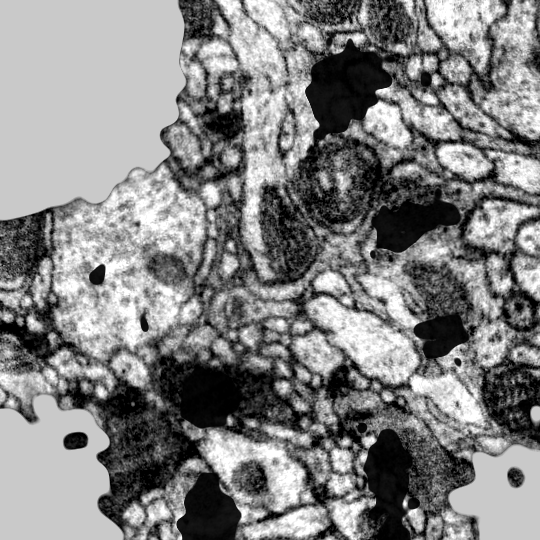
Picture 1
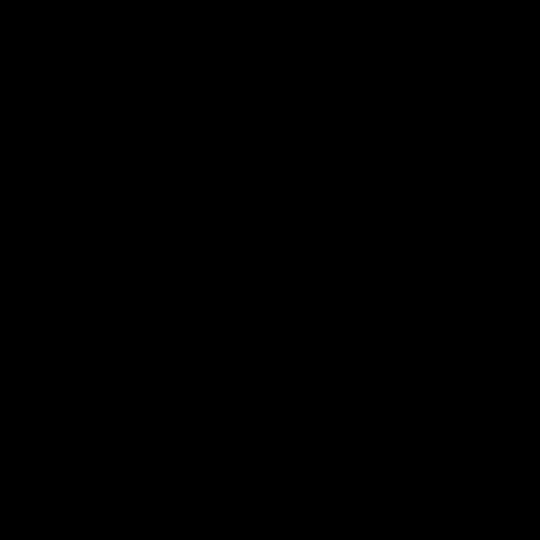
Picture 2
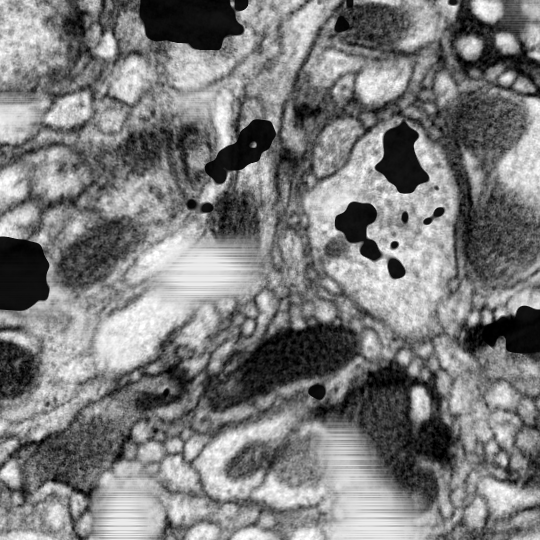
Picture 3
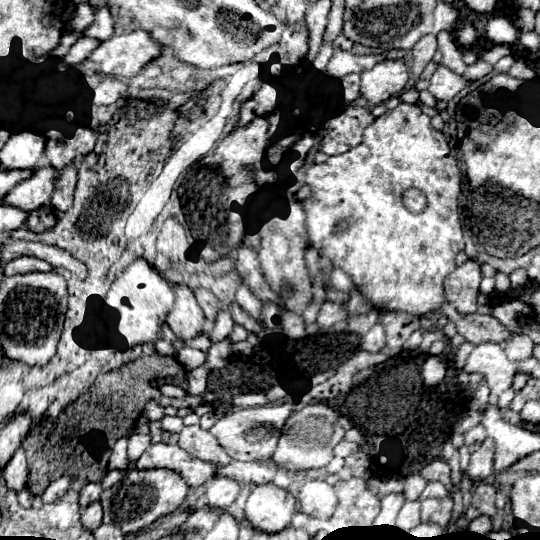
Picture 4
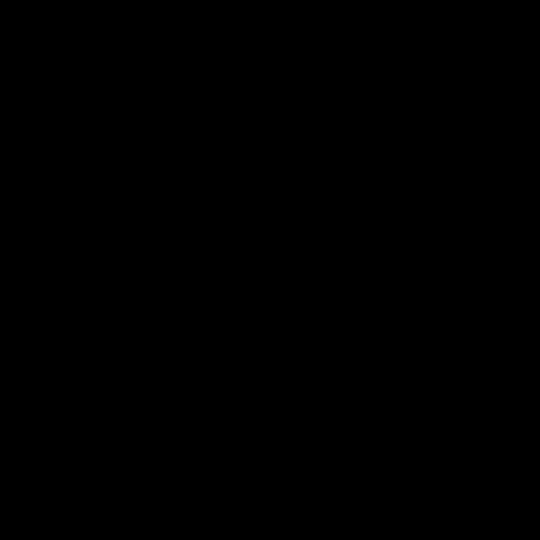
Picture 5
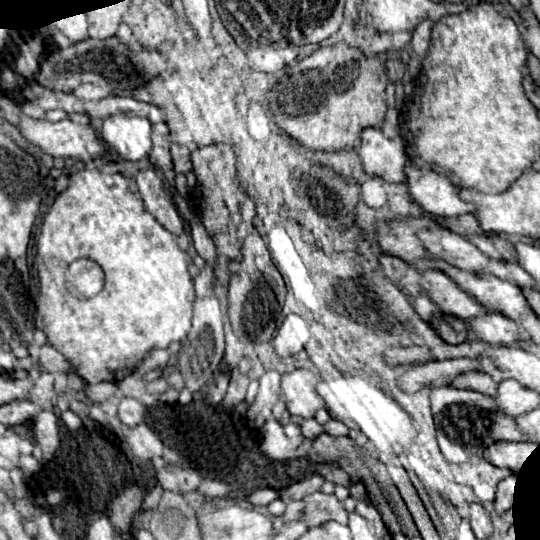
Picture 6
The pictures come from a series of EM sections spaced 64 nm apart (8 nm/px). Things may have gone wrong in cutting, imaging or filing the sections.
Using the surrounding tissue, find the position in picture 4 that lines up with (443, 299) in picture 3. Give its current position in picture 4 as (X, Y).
(456, 271)

